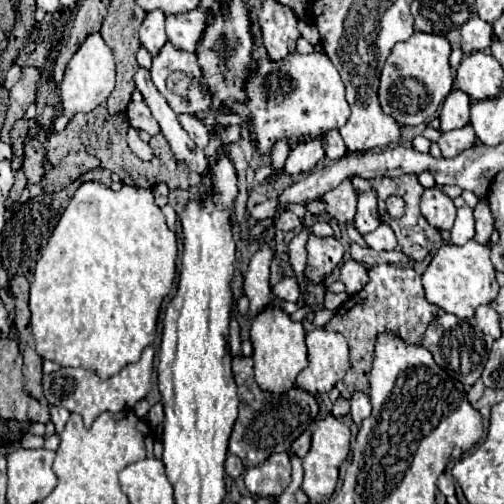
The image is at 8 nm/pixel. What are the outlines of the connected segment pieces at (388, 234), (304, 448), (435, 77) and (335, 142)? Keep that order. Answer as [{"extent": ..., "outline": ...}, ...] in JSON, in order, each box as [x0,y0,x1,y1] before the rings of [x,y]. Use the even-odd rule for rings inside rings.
[{"extent":[365,222,397,252],"outline":[[[383,222],[375,232],[367,234],[365,236],[365,242],[377,250],[377,252],[387,252],[387,250],[395,250],[397,248],[397,240],[395,240],[395,234],[393,230]]]},{"extent":[291,430,311,458],"outline":[[[305,430],[295,442],[293,442],[293,446],[291,446],[291,452],[293,454],[297,454],[299,458],[303,458],[307,452],[309,452],[309,446],[311,446],[311,432],[309,430]]]},{"extent":[379,32,453,126],"outline":[[[415,32],[409,40],[399,42],[391,50],[381,70],[379,80],[381,110],[401,126],[417,126],[429,120],[451,92],[453,76],[449,68],[449,54],[451,46],[447,38],[439,38],[435,34]]]},{"extent":[325,130,347,158],"outline":[[[331,130],[325,134],[325,154],[327,158],[343,158],[347,154],[347,148],[343,146],[343,138],[337,130]]]}]

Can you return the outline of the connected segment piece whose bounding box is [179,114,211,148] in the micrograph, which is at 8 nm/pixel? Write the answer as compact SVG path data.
M181 114L181 116L179 116L179 122L181 122L181 126L189 132L191 140L193 140L199 148L205 148L205 146L207 146L211 132L209 132L209 128L207 128L203 122L199 122L199 120L197 120L195 116L191 116L191 114Z

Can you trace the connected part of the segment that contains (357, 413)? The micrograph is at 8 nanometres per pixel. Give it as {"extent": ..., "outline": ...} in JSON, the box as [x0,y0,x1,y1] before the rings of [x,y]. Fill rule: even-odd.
{"extent":[351,392,371,424],"outline":[[[357,392],[357,394],[351,398],[351,418],[353,418],[353,422],[355,422],[355,424],[361,424],[369,414],[371,414],[369,396],[363,394],[363,392]]]}

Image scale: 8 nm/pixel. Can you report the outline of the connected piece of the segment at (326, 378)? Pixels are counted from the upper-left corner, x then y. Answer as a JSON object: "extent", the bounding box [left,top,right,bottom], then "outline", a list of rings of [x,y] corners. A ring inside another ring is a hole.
{"extent":[297,328,349,396],"outline":[[[317,328],[307,334],[309,366],[299,374],[297,386],[315,396],[329,392],[347,372],[349,348],[339,332]]]}

